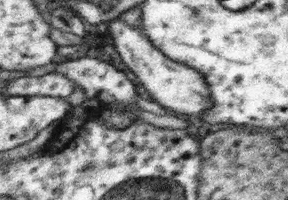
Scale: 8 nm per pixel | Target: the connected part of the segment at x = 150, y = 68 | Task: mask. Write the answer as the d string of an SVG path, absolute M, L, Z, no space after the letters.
M119 17L110 21L109 31L116 51L130 70L131 76L161 107L172 110L172 113L190 115L195 122L213 108L210 85L197 69L169 59L161 50L153 46L153 42L138 27L127 25Z

